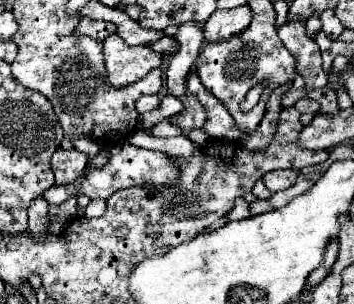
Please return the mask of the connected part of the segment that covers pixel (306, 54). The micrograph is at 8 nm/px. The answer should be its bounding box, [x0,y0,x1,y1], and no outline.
[278,23,326,93]

